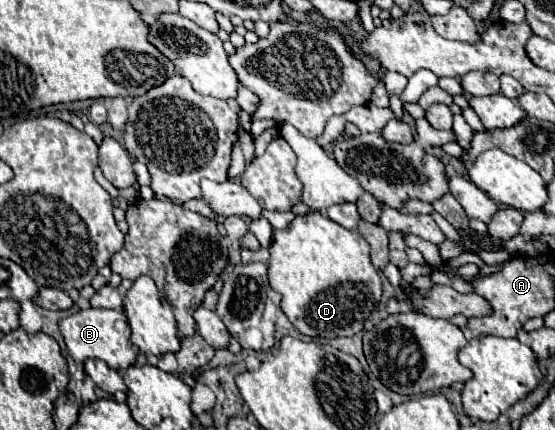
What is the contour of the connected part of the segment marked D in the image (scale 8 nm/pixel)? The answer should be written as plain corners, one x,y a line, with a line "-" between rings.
311,212
305,216
295,216
287,230
273,232
275,242
269,248
269,284
273,290
281,292
281,310
287,314
289,322
303,336
321,336
321,338
337,338
337,336
355,336
363,330
365,320
377,308
381,300
381,278
369,258
369,244
359,236
359,232
351,232
337,222
331,222
327,216
319,212

